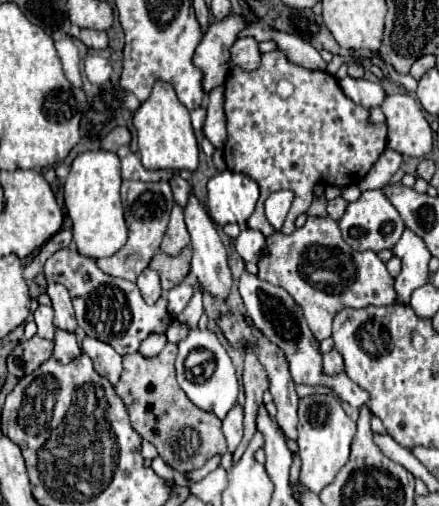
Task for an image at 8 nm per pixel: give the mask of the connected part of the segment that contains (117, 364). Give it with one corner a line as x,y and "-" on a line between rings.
86,336
82,342
82,352
90,356
94,368
100,376
104,376
110,384
116,384
122,374
122,356
106,342

